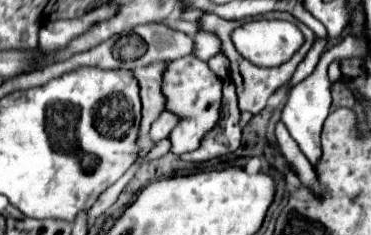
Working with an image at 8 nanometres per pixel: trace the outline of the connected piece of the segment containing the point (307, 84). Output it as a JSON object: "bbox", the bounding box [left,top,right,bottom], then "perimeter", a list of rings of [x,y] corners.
{"bbox":[281,45,337,167],"perimeter":[[[337,45],[327,49],[323,53],[323,57],[319,59],[315,71],[291,89],[289,101],[287,101],[287,105],[283,109],[283,117],[281,117],[281,121],[289,129],[291,137],[297,141],[299,149],[303,151],[303,155],[309,159],[309,163],[313,167],[321,159],[321,129],[323,129],[323,123],[325,123],[325,119],[329,115],[329,107],[331,107],[331,91],[327,91],[327,67],[335,59],[337,59]]]}

